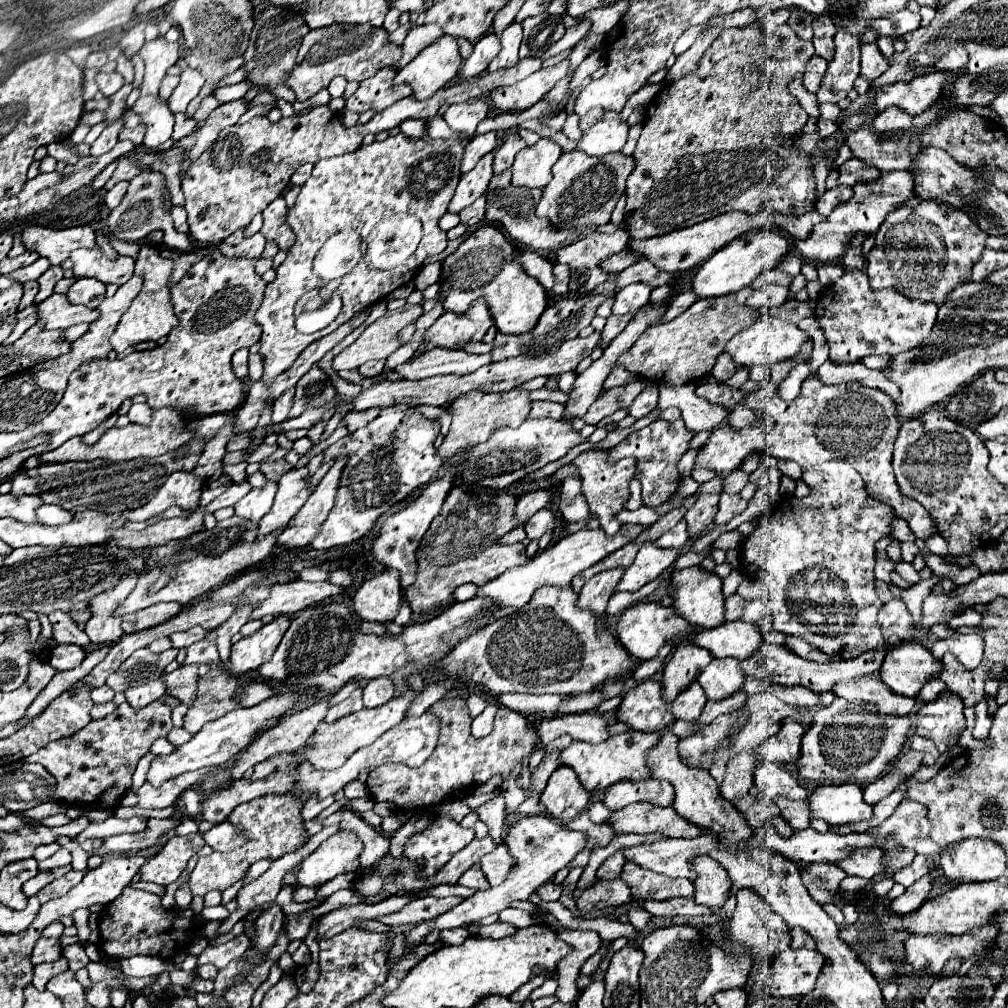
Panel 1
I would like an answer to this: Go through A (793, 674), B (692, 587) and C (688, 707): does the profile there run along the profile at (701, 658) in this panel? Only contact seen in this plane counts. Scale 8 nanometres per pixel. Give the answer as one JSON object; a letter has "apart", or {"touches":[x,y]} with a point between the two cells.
{"A":"apart","B":"apart","C":{"touches":[683,690]}}

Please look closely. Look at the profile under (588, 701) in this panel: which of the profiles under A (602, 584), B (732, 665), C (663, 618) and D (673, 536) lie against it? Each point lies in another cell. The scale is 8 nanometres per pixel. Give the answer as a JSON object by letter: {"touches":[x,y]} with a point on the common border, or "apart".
{"A":"apart","B":"apart","C":"apart","D":"apart"}

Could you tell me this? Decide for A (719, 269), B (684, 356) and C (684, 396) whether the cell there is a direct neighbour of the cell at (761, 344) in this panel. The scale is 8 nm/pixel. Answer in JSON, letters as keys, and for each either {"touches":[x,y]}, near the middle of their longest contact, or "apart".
{"A":"apart","B":{"touches":[737,332]},"C":"apart"}

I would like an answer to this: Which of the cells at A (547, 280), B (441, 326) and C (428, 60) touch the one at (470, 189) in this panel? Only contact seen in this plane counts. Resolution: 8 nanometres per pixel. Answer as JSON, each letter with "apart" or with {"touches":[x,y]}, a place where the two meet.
{"A":"apart","B":"apart","C":"apart"}

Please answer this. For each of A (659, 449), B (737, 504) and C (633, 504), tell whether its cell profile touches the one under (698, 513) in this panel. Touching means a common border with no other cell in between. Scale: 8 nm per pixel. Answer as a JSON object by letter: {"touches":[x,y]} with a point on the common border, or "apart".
{"A":"apart","B":{"touches":[717,508]},"C":"apart"}

